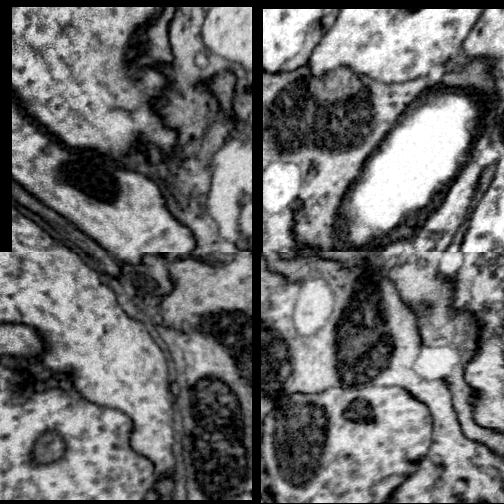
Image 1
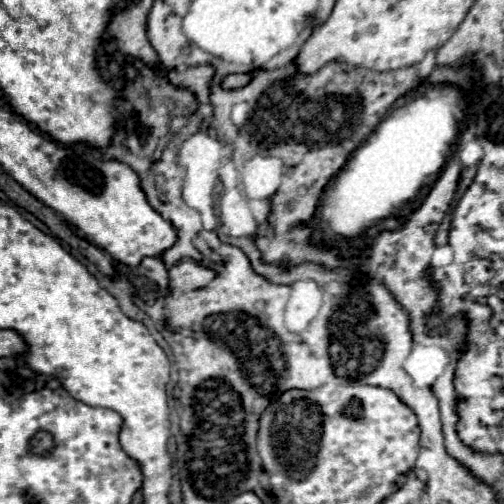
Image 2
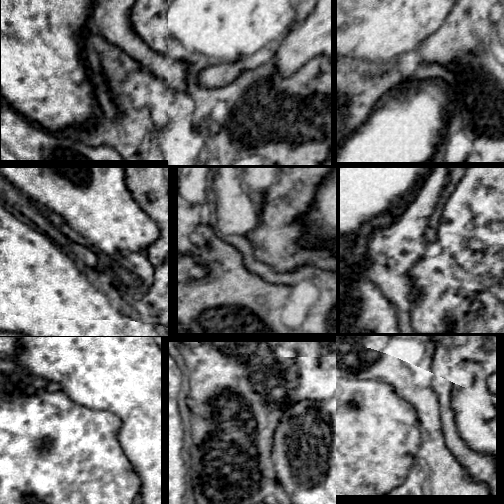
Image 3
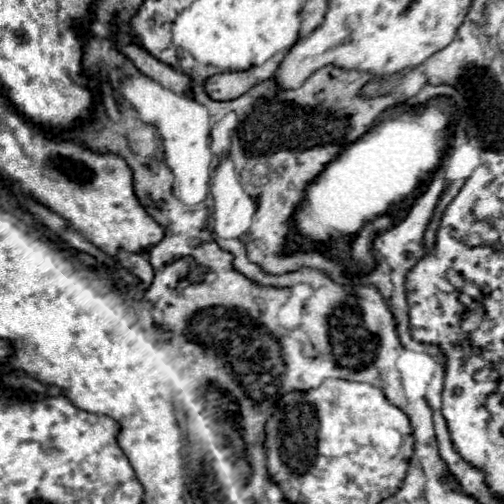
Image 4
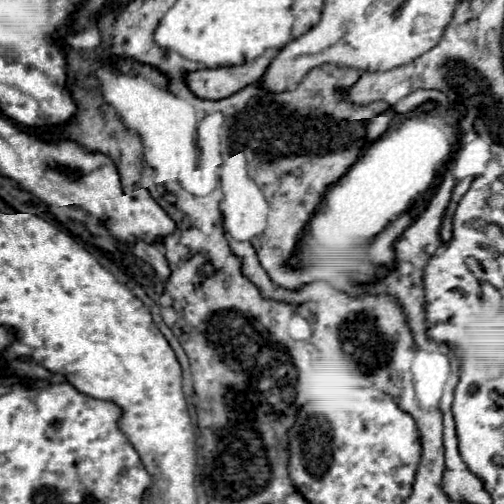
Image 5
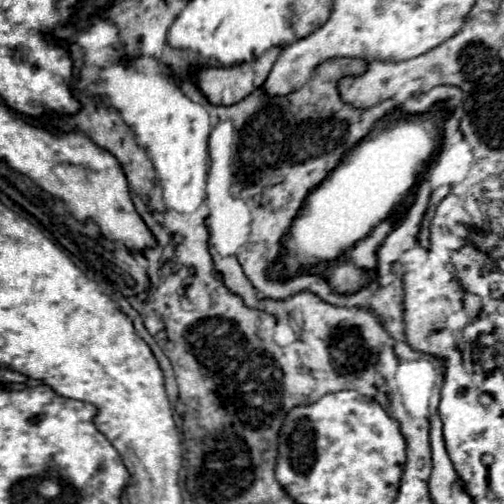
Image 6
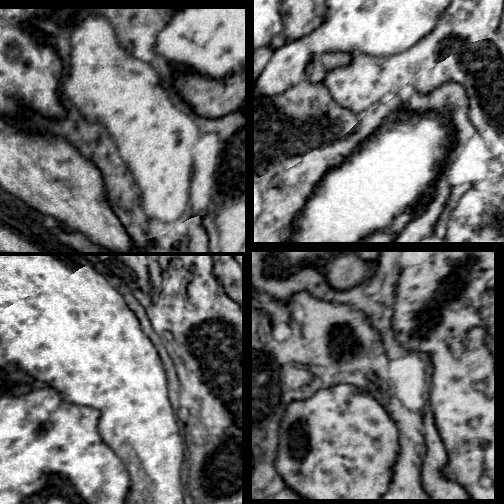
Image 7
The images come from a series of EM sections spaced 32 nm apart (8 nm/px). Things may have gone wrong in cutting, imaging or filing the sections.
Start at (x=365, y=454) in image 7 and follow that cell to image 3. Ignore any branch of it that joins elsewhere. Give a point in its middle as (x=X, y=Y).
(x=338, y=447)

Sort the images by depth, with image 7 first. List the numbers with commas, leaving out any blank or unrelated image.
7, 6, 5, 4, 3, 2, 1

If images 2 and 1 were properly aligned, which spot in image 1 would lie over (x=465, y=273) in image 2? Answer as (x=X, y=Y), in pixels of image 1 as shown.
(x=469, y=280)

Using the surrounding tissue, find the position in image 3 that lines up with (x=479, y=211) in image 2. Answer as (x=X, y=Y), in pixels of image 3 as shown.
(x=472, y=205)

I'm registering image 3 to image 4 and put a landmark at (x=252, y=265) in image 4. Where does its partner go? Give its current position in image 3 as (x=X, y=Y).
(x=256, y=266)

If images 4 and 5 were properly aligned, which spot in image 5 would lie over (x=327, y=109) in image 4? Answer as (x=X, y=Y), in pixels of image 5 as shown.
(x=325, y=111)

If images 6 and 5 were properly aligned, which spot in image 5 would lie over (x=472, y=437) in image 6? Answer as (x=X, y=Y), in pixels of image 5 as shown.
(x=482, y=437)

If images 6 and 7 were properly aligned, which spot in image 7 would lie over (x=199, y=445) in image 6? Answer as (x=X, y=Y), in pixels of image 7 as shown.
(x=199, y=444)

